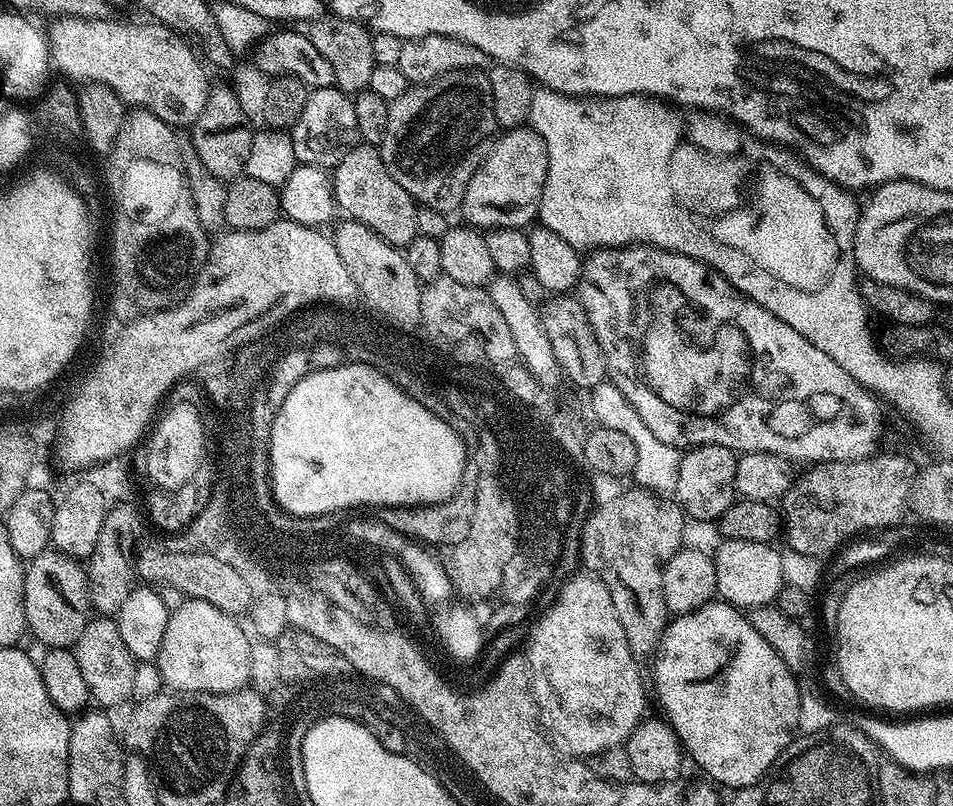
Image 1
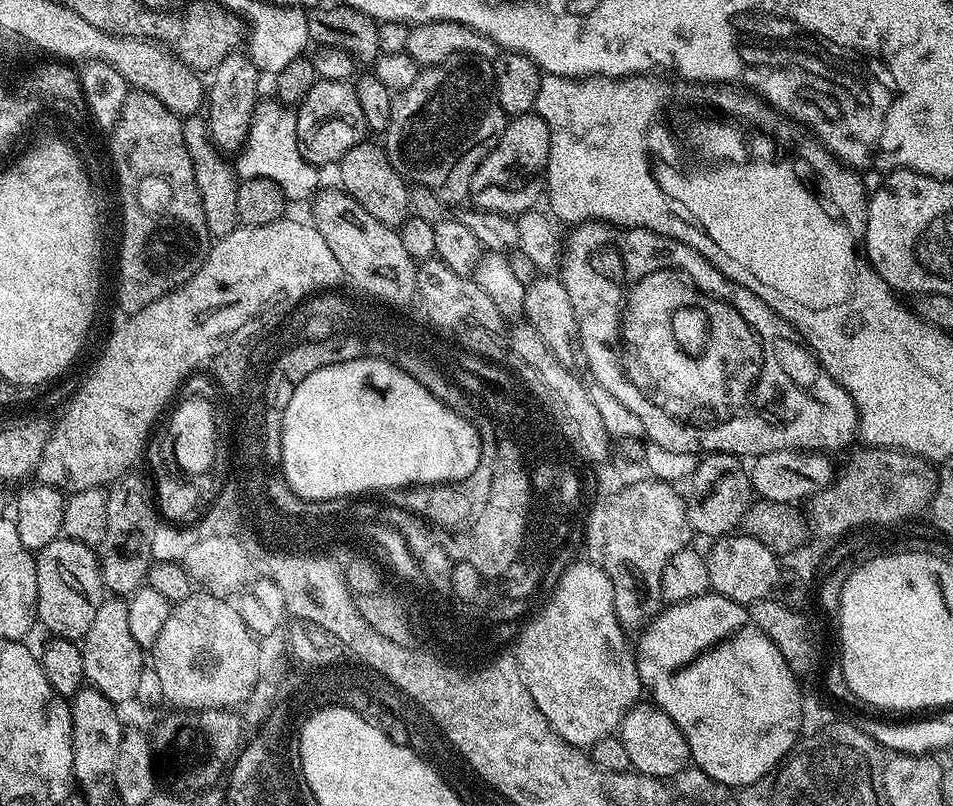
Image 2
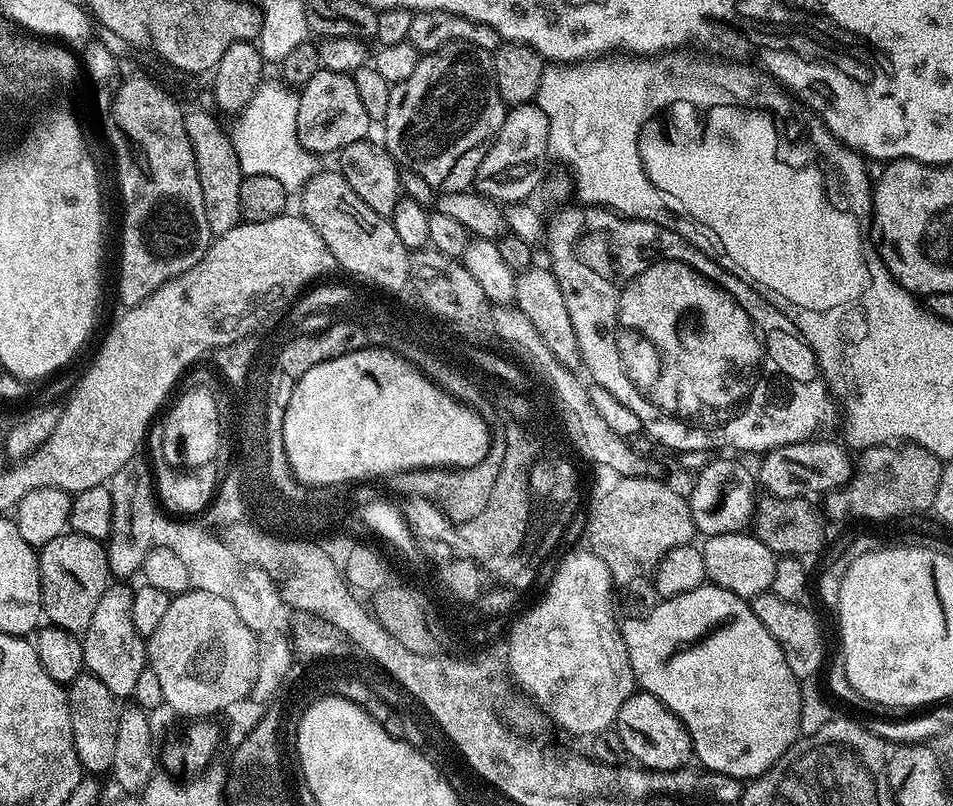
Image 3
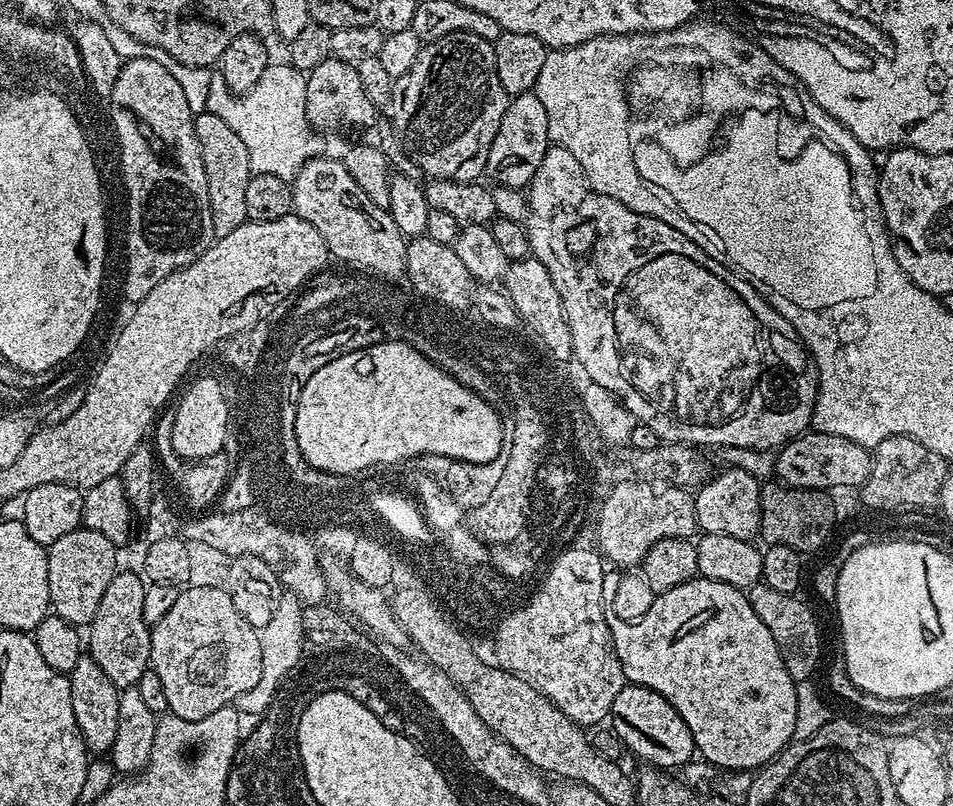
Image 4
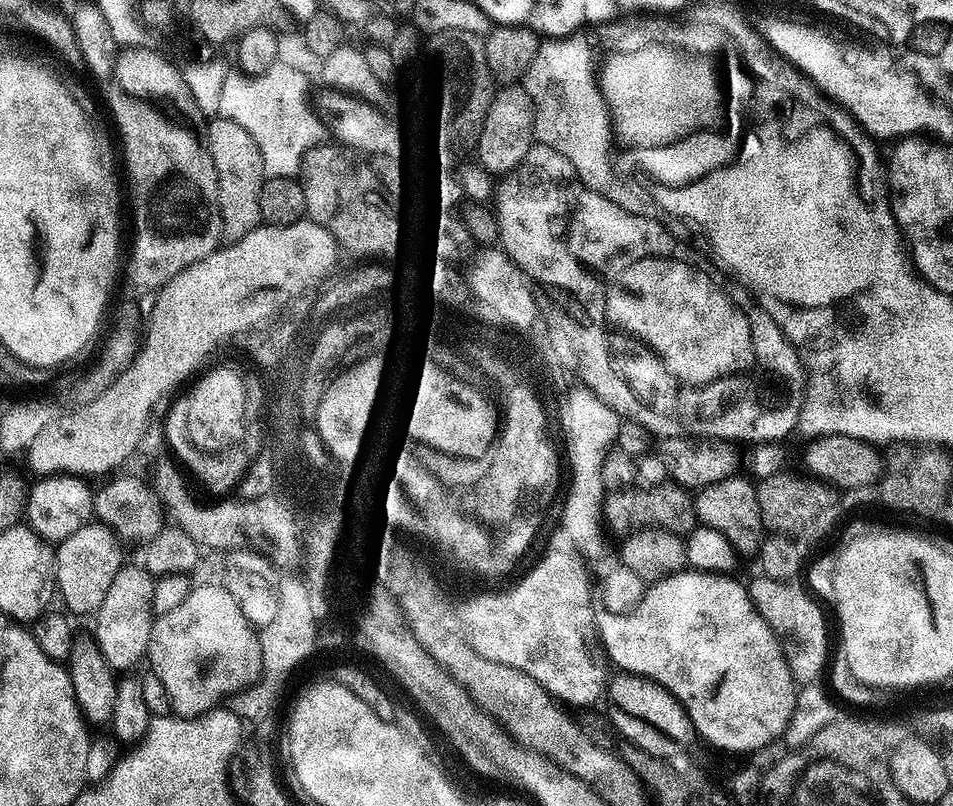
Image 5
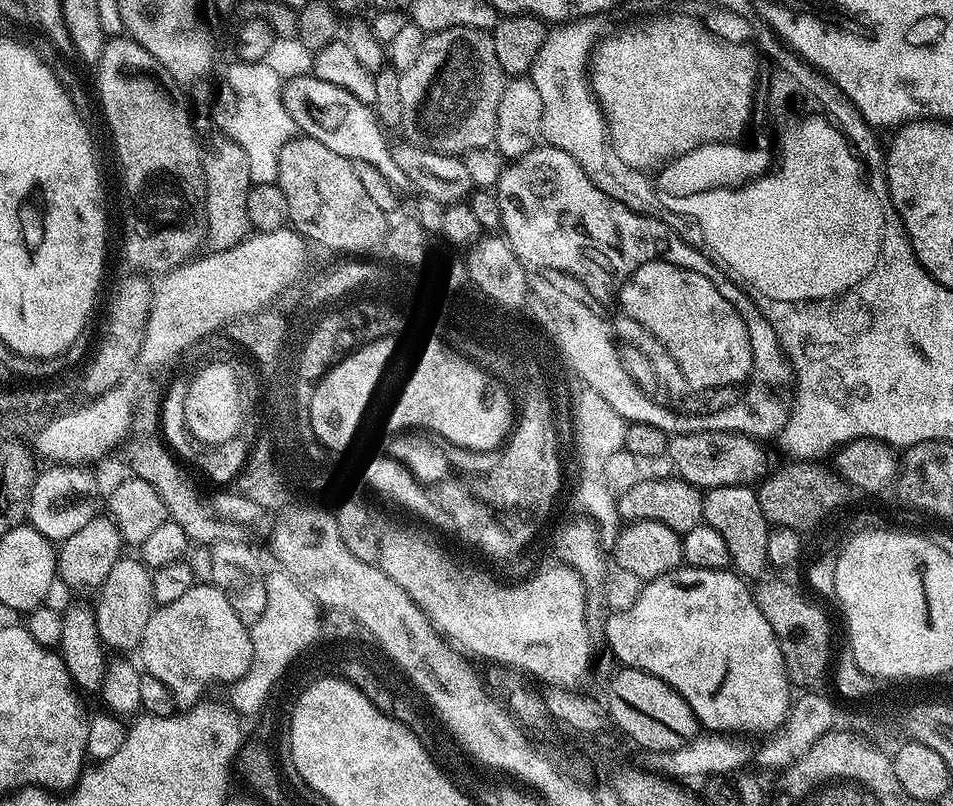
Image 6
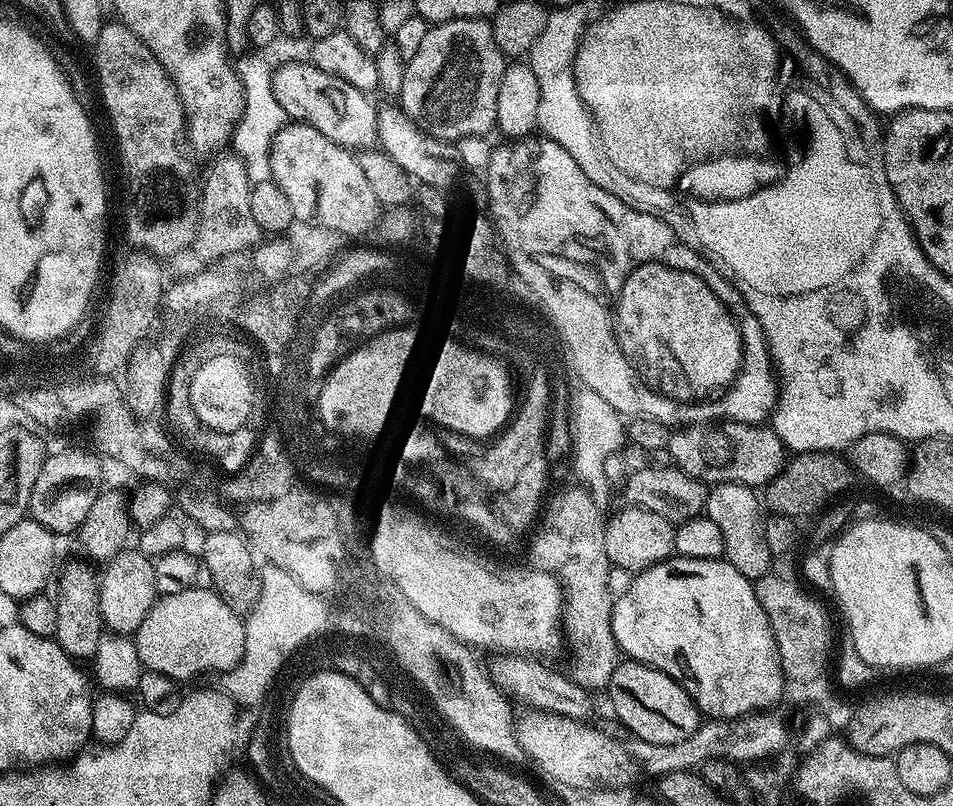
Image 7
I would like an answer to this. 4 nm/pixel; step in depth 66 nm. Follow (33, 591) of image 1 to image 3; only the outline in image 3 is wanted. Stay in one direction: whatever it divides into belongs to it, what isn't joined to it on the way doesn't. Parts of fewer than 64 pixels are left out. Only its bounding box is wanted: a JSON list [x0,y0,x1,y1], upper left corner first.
[38,530,110,634]

